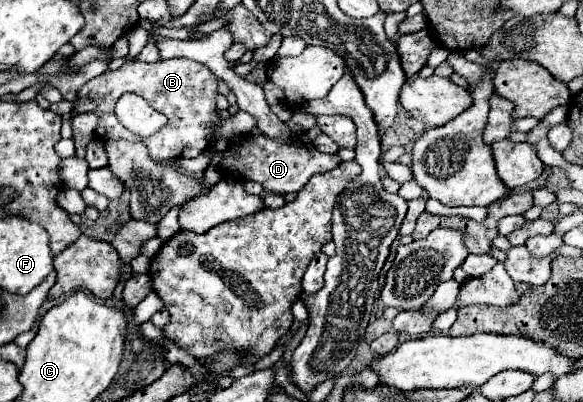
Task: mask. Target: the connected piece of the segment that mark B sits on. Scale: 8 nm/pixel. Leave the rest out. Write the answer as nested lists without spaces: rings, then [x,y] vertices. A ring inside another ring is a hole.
[[[167,59],[167,61],[129,61],[117,71],[109,71],[99,75],[83,85],[77,93],[77,101],[73,105],[75,113],[97,113],[99,125],[95,135],[101,141],[143,141],[147,145],[149,157],[155,161],[161,159],[181,159],[181,157],[197,157],[203,149],[207,149],[217,137],[207,129],[207,123],[219,121],[217,107],[217,77],[197,61],[191,59]],[[123,93],[135,93],[143,97],[155,111],[163,113],[169,121],[155,135],[141,139],[139,135],[125,129],[115,117],[115,103]]]

